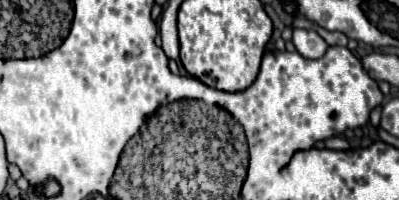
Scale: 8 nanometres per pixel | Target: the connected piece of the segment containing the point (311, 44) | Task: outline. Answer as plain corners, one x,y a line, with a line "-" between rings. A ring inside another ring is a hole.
294,28
292,42
294,42
296,50
298,50
304,58
320,58
320,56
324,56
324,52
328,50
328,44
324,42
324,38
322,38
318,32
314,32
314,30

